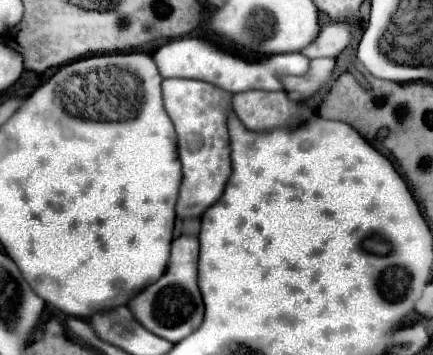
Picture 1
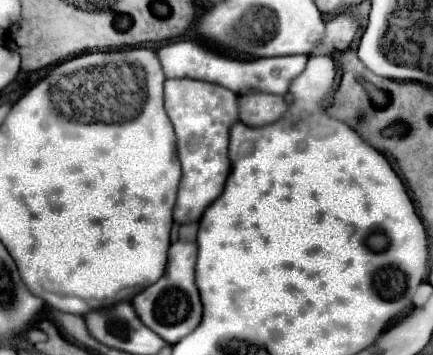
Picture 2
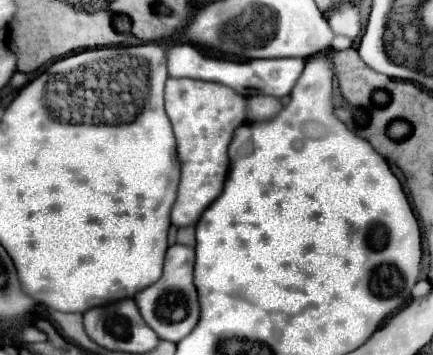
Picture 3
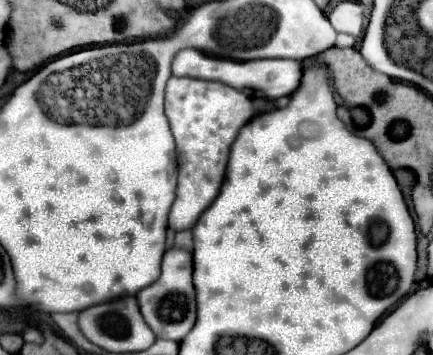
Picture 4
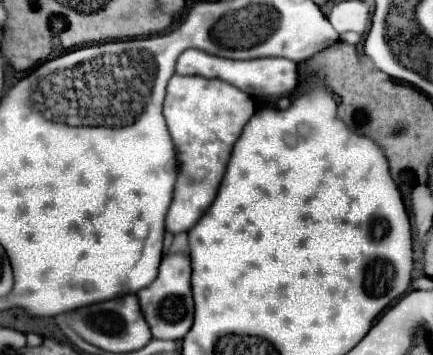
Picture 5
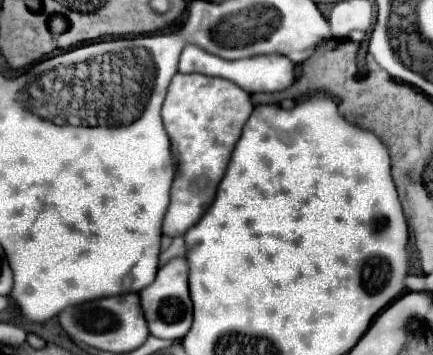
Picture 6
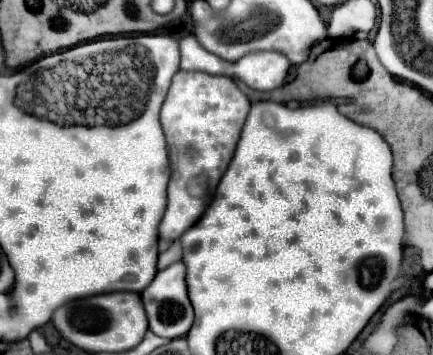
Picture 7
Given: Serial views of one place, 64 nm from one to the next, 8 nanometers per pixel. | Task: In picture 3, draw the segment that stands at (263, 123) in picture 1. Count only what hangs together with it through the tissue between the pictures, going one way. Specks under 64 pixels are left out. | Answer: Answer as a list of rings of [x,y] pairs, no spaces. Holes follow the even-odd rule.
[[[252,96],[248,98],[248,120],[268,120],[274,116],[274,112],[280,112],[282,104],[278,98],[272,96]]]

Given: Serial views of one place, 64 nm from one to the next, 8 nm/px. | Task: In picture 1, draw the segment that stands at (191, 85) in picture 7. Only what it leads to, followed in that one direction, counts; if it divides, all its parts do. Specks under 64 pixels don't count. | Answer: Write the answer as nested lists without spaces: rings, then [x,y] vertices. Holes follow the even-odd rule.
[[[184,78],[164,80],[162,92],[164,92],[164,108],[178,134],[178,154],[184,172],[180,198],[176,204],[176,216],[182,220],[198,218],[222,196],[226,180],[232,174],[228,148],[230,138],[226,128],[228,114],[232,112],[232,94],[214,84]]]

